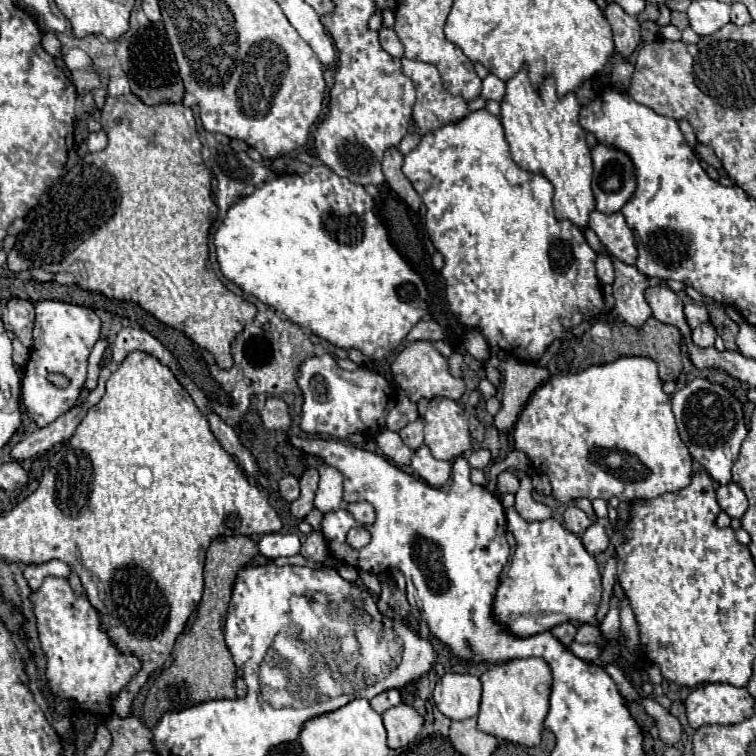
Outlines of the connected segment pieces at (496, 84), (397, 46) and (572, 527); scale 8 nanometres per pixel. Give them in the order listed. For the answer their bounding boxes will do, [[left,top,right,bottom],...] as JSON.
[[482,74,504,102],[378,28,404,58],[564,504,592,534]]

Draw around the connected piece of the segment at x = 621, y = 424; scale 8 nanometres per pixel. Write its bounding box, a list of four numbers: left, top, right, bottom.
[512,356,692,502]

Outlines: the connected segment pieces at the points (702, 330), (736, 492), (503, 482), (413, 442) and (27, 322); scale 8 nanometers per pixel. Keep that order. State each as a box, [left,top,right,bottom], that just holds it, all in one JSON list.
[[692,324,716,348],[716,482,748,518],[496,472,520,496],[400,418,424,450],[6,300,34,346]]

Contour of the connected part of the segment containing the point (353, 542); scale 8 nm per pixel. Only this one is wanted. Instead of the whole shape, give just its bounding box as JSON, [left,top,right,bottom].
[346,527,371,550]

